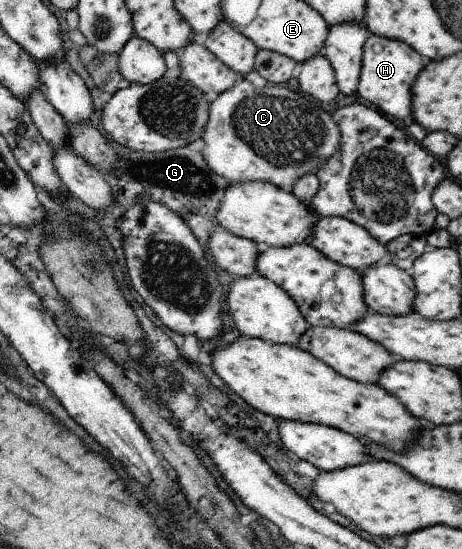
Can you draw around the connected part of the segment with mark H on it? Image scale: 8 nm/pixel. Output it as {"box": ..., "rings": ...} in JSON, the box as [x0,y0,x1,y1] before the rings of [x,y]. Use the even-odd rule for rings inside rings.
{"box":[357,35,427,123],"rings":[[[369,35],[362,51],[362,69],[360,69],[357,89],[359,100],[376,107],[380,112],[394,119],[411,123],[413,117],[410,89],[426,62],[427,60],[420,53],[402,41]]]}

